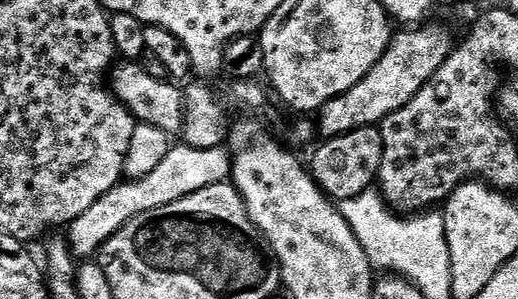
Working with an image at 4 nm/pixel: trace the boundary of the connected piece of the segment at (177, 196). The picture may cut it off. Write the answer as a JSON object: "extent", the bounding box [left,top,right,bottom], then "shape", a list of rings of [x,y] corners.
{"extent":[68,144,232,260],"shape":[[[185,144],[171,145],[168,156],[160,160],[160,165],[154,172],[148,172],[143,178],[123,180],[112,187],[88,212],[76,216],[76,220],[69,223],[68,241],[71,250],[79,259],[86,260],[97,255],[102,246],[128,220],[140,216],[157,206],[172,204],[200,188],[208,188],[217,182],[225,182],[232,174],[231,151],[222,146],[212,148],[194,148]]]}

